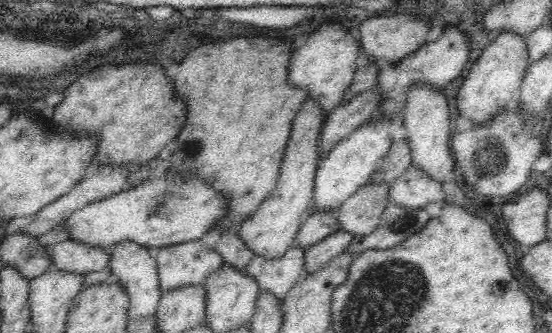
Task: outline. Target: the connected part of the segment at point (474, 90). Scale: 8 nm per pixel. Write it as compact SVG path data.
M514 31L501 32L472 65L456 98L459 115L470 119L472 127L488 122L498 110L515 101L530 65L525 37Z

